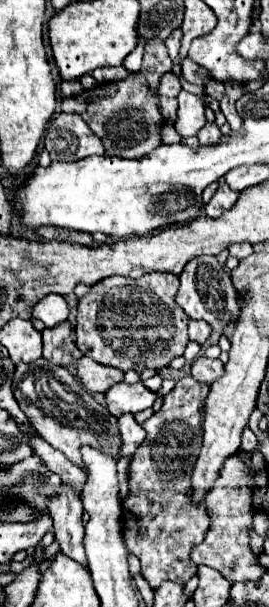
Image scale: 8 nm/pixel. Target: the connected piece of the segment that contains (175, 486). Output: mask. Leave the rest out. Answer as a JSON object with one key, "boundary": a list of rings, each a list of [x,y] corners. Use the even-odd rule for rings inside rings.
{"boundary":[[[185,376],[175,384],[175,388],[163,398],[163,406],[149,420],[143,422],[143,430],[147,432],[145,442],[131,456],[129,464],[129,494],[123,502],[123,534],[127,550],[141,560],[141,576],[147,584],[157,590],[161,582],[187,582],[195,574],[195,562],[191,560],[193,546],[201,544],[205,538],[205,530],[209,530],[209,514],[205,504],[193,506],[189,502],[189,474],[193,474],[195,460],[199,456],[201,438],[203,438],[203,406],[209,394],[207,384],[199,384],[191,376]]]}

